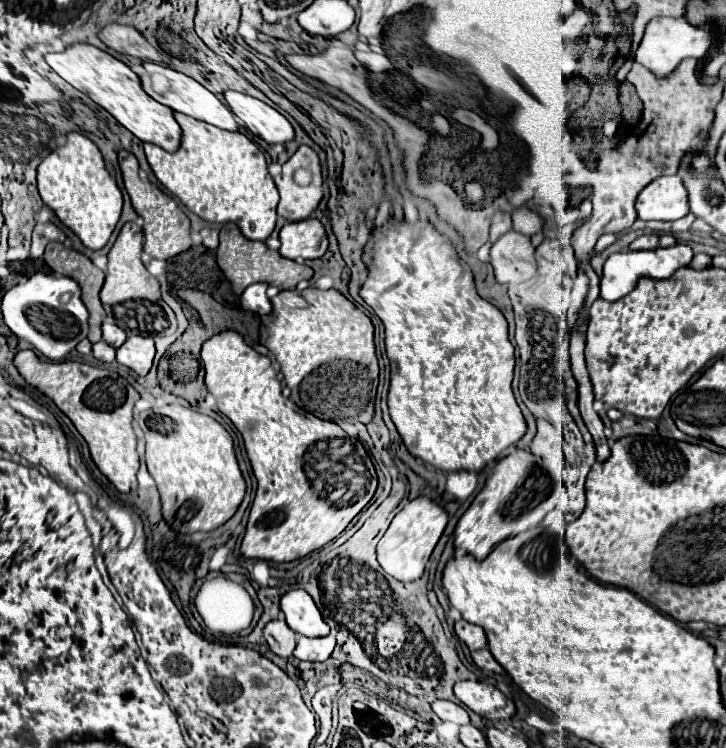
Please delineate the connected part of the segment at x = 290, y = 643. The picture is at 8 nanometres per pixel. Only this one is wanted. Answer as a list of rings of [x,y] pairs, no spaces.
[[[283,617],[273,619],[265,625],[263,635],[269,643],[269,649],[279,657],[291,657],[297,645],[297,633],[283,621]]]

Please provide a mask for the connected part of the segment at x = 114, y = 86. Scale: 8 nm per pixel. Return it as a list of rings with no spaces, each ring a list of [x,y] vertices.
[[[75,43],[59,53],[47,53],[45,63],[55,71],[59,77],[63,77],[67,83],[71,83],[77,91],[91,97],[99,107],[109,111],[125,129],[129,129],[137,139],[155,143],[163,147],[165,151],[177,151],[181,143],[181,127],[177,125],[173,111],[155,99],[151,99],[139,83],[139,77],[119,59],[109,55],[107,51],[101,51],[89,43]]]

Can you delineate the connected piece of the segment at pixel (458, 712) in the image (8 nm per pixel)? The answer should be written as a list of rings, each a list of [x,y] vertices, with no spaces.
[[[435,701],[431,707],[443,721],[451,721],[455,725],[467,725],[469,723],[469,713],[461,705],[457,705],[457,703]]]

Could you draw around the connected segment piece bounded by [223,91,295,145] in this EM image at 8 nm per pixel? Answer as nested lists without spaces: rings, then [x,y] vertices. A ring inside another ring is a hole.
[[[225,91],[229,109],[245,123],[245,127],[265,143],[287,143],[295,137],[291,123],[263,101],[237,91]]]

